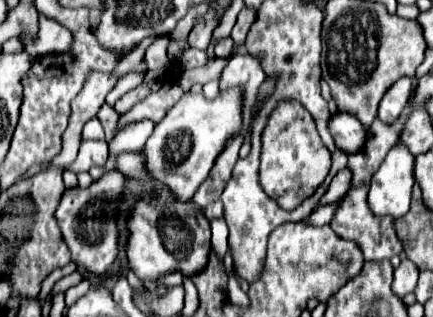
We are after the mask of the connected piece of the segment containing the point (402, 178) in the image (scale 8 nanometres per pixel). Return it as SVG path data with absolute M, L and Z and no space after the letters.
M396 144L382 166L376 170L368 190L368 206L374 216L402 218L410 208L410 194L414 186L414 156Z

